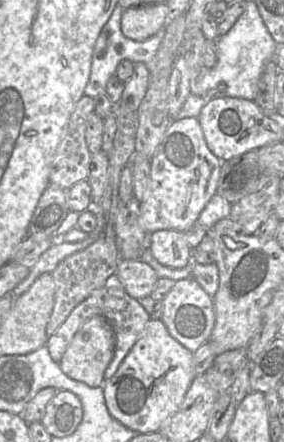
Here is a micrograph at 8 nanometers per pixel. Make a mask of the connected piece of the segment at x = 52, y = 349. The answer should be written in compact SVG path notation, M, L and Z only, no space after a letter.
M116 272L107 278L105 284L101 288L94 290L89 297L79 303L53 335L48 337L46 346L48 347L51 358L56 363L59 364L61 361L65 351L80 327L95 315L104 316L108 320L115 336L113 358L104 373L104 380L108 381L117 372L121 362L141 336L151 316L140 304L139 299L135 299L127 293Z

